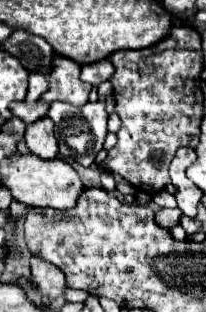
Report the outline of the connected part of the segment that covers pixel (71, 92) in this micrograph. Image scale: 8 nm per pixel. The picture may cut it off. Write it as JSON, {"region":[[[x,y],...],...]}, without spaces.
{"region":[[[54,57],[48,83],[48,91],[42,95],[48,103],[68,101],[72,105],[84,105],[88,101],[90,85],[80,81],[80,65],[68,57]]]}

